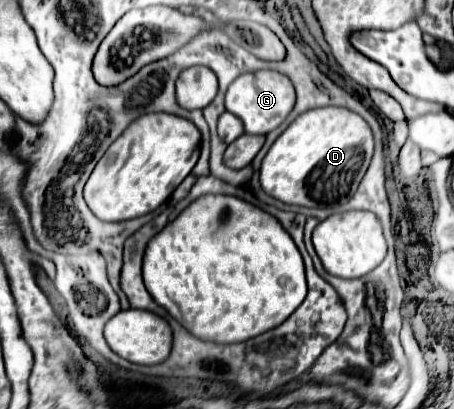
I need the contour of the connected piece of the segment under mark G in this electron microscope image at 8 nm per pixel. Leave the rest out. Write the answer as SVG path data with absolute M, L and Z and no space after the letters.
M256 70L238 76L226 92L226 110L236 114L244 122L248 134L268 134L278 128L286 116L292 112L296 102L296 90L292 80L286 74L276 70Z

